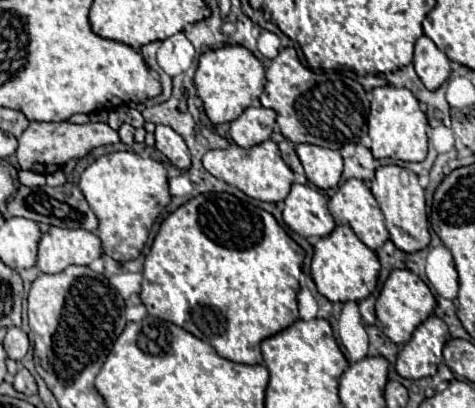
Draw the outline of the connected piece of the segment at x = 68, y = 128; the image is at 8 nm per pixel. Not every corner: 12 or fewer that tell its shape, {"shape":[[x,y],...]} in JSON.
{"shape":[[31,122],[23,170],[51,174],[91,148],[117,144],[109,124]]}

